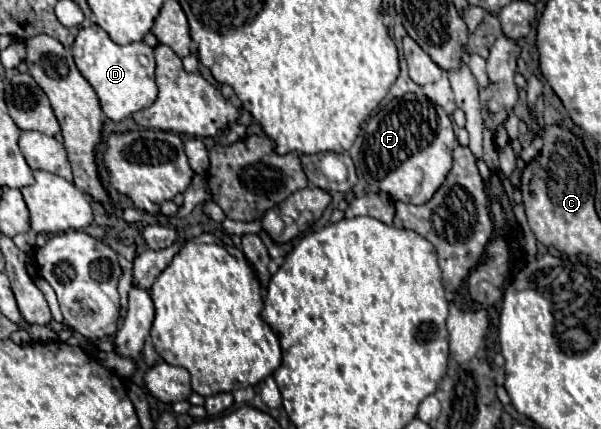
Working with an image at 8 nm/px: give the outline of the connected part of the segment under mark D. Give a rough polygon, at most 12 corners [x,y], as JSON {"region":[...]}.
{"region":[[81,28],[73,58],[109,120],[157,98],[153,48]]}

